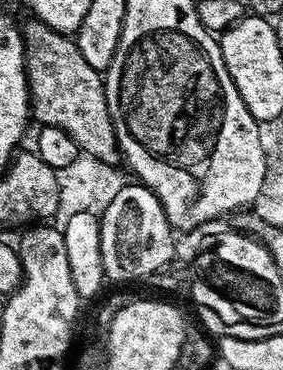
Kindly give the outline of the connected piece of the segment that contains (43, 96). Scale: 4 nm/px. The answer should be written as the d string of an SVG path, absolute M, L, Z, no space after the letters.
M33 17L27 19L26 24L21 24L20 30L22 43L26 46L26 80L30 86L31 116L39 119L42 127L64 129L64 133L68 133L68 137L72 137L72 141L76 141L85 154L105 163L117 164L120 159L118 138L112 125L112 113L108 113L103 72L92 69L92 65L84 61L84 53L80 53L77 42L67 32L52 29Z

